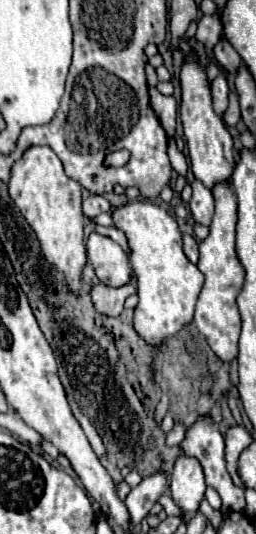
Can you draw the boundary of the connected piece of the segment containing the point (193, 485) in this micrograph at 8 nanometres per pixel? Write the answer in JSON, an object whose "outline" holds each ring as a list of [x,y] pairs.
{"outline":[[[187,454],[177,456],[169,490],[173,502],[181,510],[191,512],[199,508],[199,502],[205,494],[205,478],[203,478],[201,462],[195,456],[187,456]]]}

